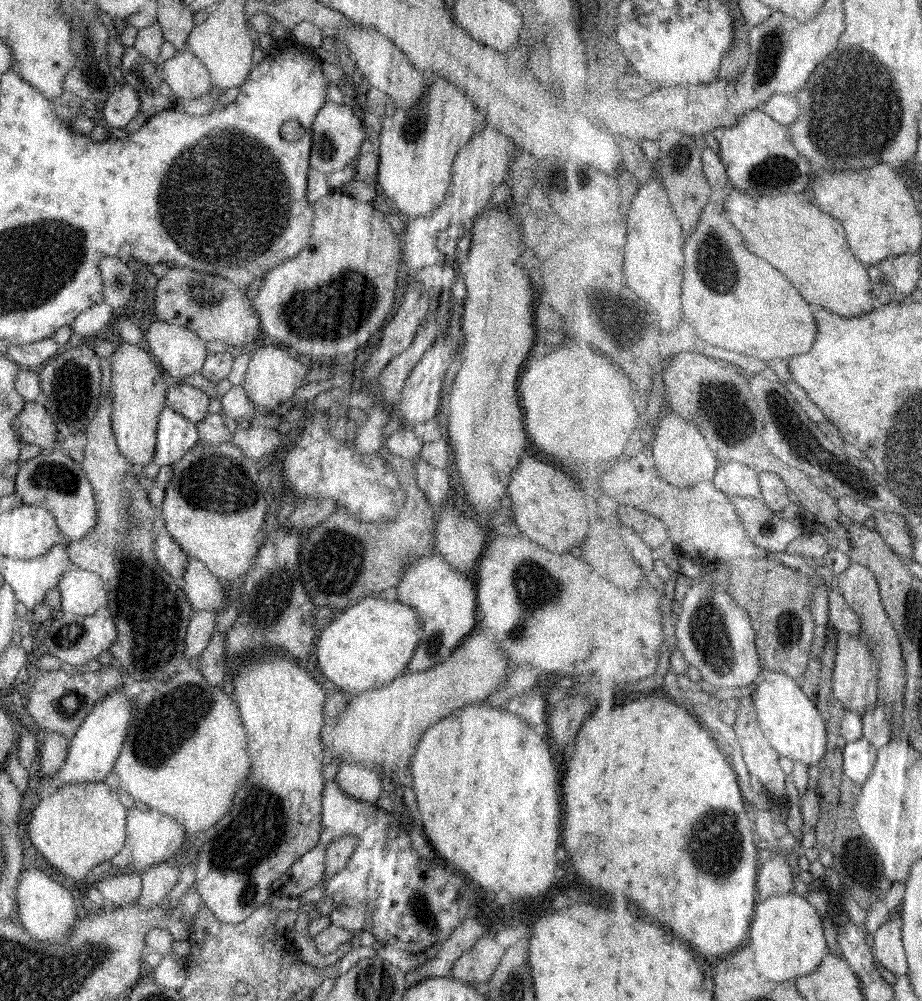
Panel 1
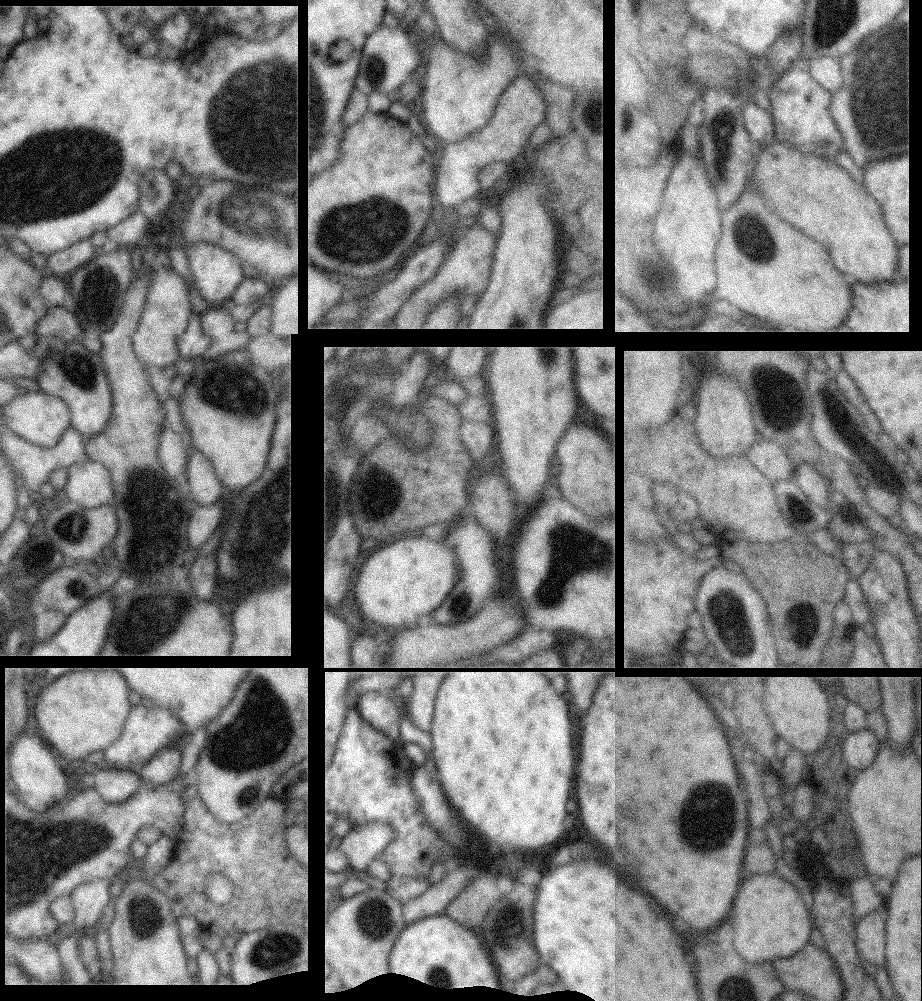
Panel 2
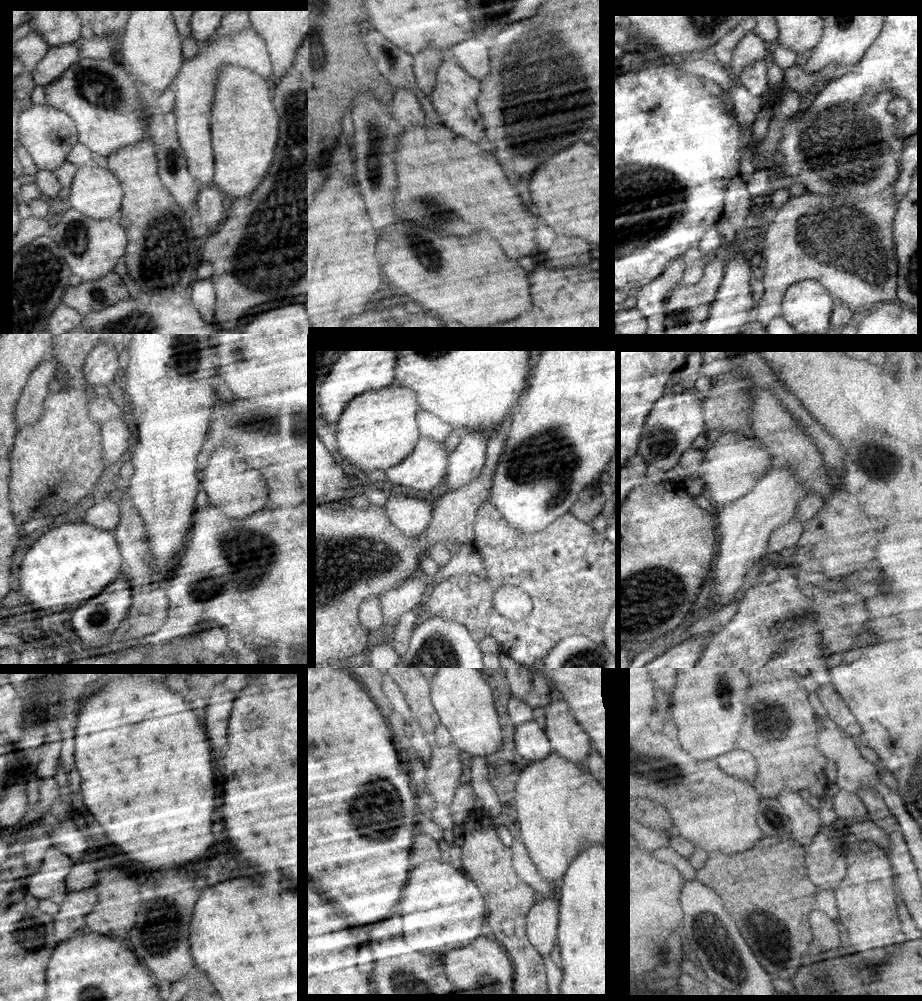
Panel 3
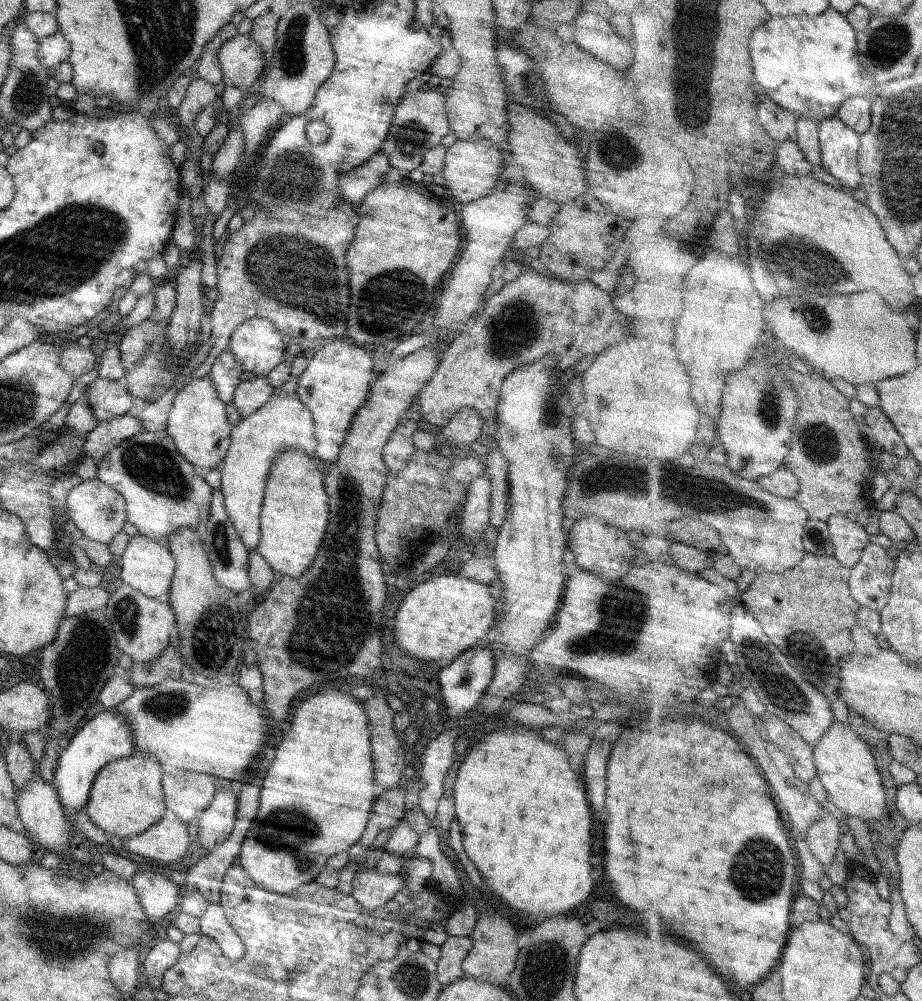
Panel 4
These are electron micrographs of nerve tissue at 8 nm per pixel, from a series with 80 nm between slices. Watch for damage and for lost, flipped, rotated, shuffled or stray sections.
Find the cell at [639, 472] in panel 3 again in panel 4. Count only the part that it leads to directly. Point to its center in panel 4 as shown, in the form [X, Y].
[354, 185]

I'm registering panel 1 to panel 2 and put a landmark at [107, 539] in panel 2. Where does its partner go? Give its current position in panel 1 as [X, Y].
[108, 646]

